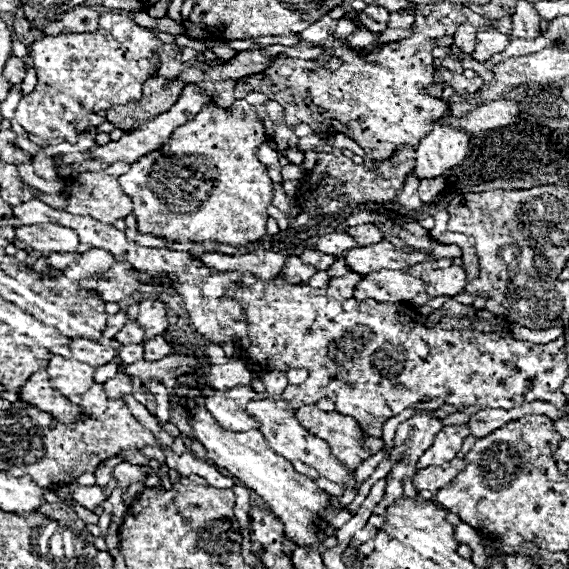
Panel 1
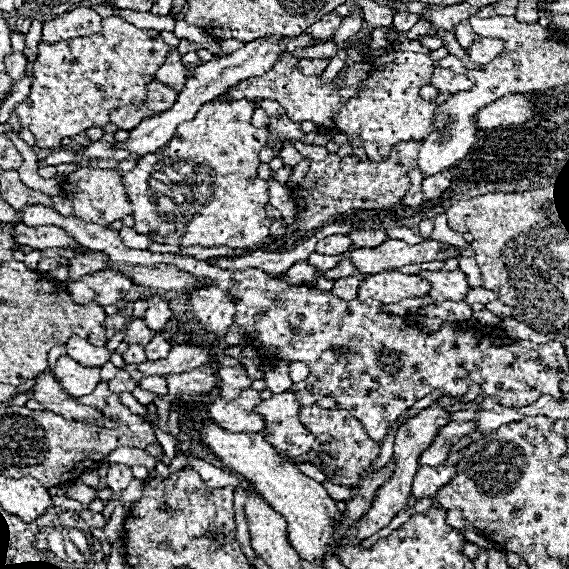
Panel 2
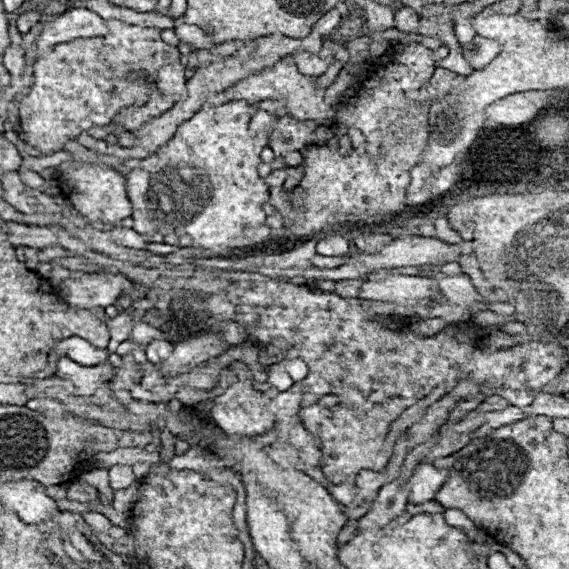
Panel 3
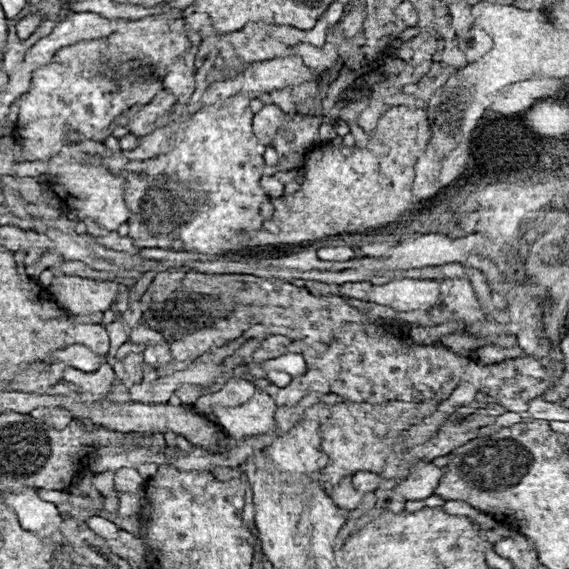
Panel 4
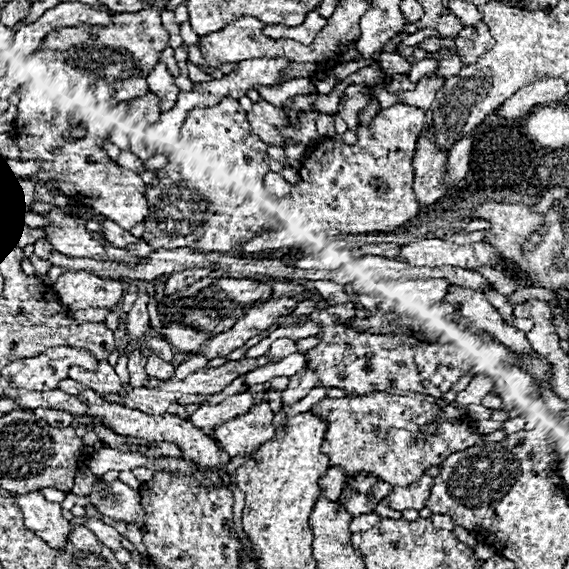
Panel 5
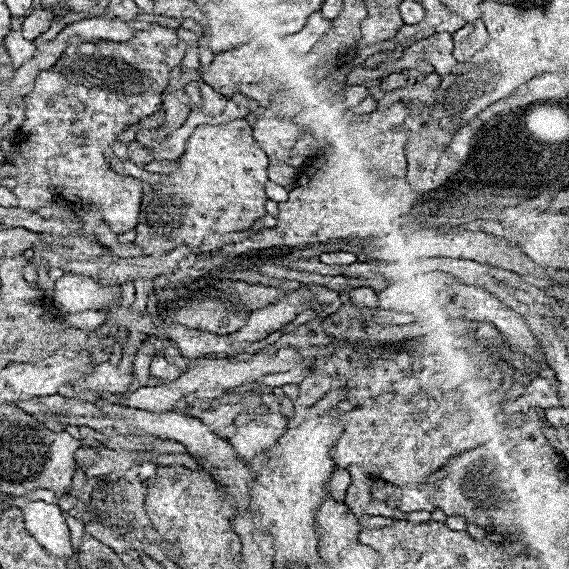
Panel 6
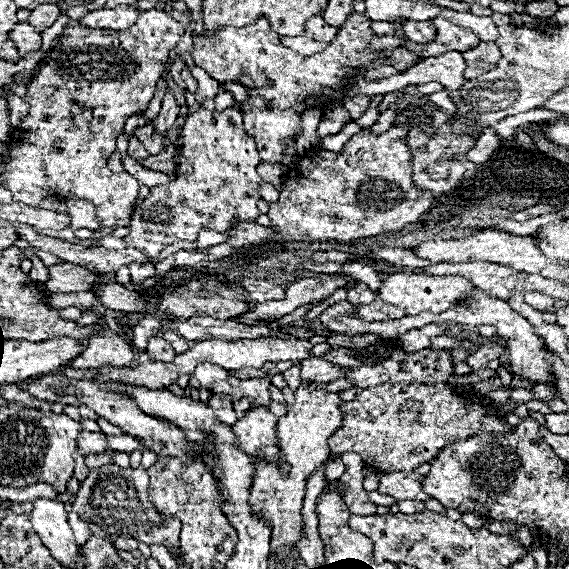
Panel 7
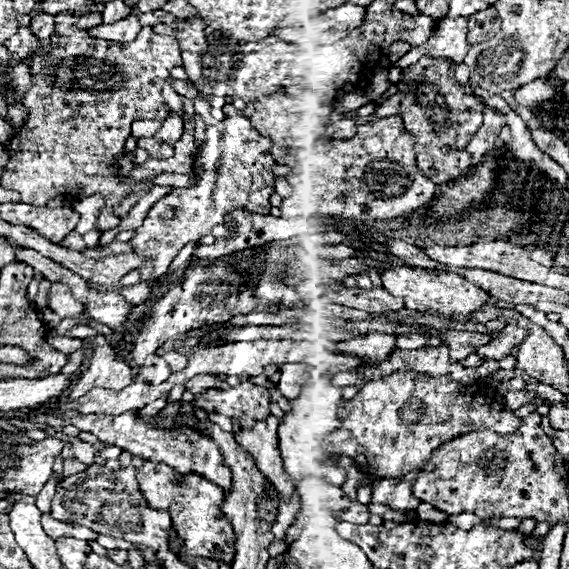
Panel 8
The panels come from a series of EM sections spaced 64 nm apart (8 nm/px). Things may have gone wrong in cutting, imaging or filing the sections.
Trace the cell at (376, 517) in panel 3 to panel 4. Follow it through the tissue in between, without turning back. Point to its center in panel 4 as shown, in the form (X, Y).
(388, 502)

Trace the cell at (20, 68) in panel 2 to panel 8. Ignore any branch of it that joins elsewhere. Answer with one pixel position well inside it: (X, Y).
(25, 43)

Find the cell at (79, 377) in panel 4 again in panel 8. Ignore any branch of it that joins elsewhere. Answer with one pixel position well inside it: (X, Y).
(102, 371)

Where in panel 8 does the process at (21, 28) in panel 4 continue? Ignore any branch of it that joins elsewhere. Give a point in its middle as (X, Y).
(43, 26)

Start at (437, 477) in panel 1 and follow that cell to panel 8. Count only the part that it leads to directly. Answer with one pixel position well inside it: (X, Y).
(395, 492)

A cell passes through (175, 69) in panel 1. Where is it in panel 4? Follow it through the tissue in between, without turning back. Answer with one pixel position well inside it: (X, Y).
(182, 81)

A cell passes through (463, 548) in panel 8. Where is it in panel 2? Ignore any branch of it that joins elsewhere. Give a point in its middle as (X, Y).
(423, 562)

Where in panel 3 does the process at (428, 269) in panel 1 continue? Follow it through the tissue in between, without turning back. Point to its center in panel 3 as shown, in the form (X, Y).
(452, 290)

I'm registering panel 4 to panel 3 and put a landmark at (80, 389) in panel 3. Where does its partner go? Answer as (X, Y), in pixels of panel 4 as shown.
(83, 395)

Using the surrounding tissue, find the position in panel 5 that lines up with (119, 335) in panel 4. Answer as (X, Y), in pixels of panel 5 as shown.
(123, 337)

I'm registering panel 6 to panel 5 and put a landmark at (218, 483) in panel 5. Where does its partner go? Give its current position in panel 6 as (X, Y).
(224, 479)

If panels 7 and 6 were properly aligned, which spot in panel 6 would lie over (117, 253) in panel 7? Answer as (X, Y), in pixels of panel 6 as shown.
(122, 262)

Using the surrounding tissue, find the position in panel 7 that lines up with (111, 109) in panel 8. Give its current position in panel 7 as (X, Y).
(110, 100)

